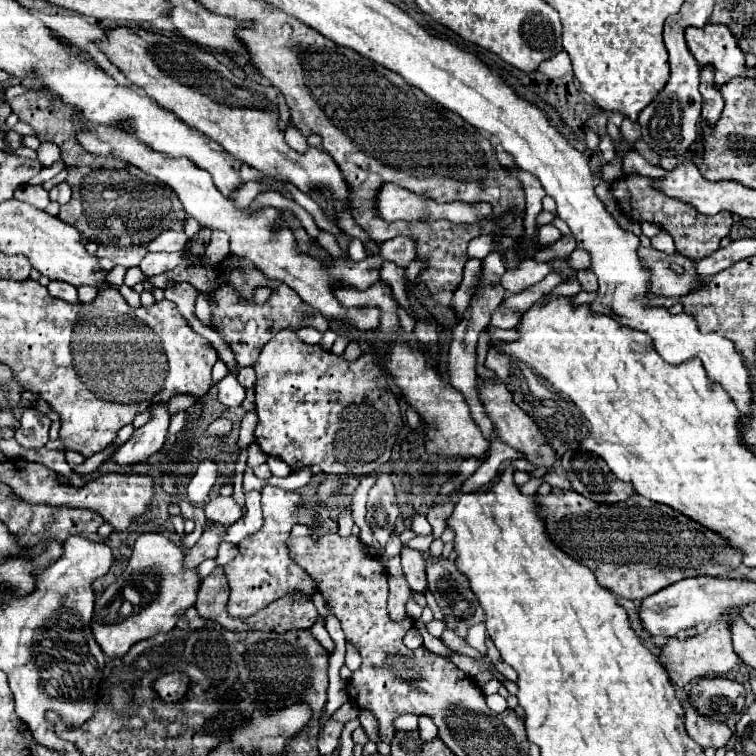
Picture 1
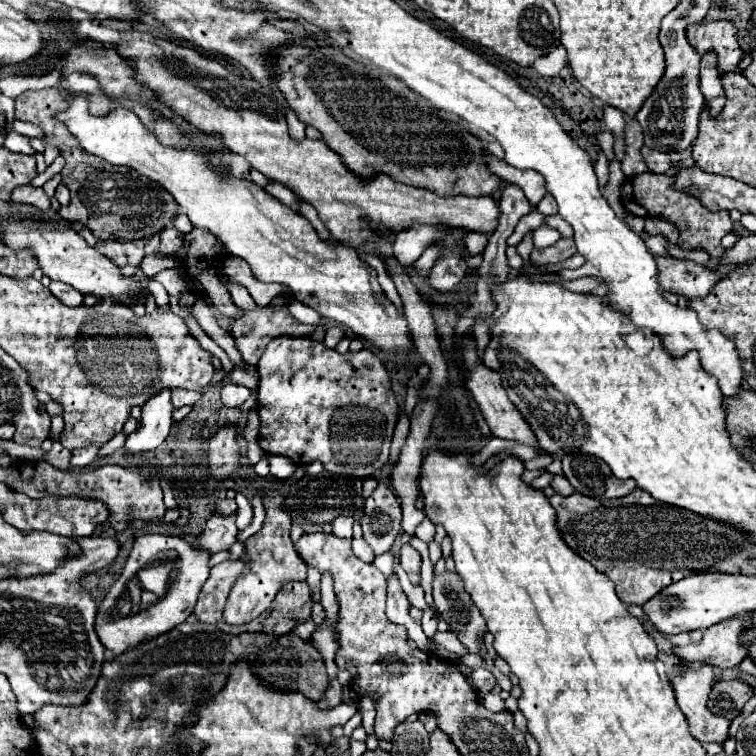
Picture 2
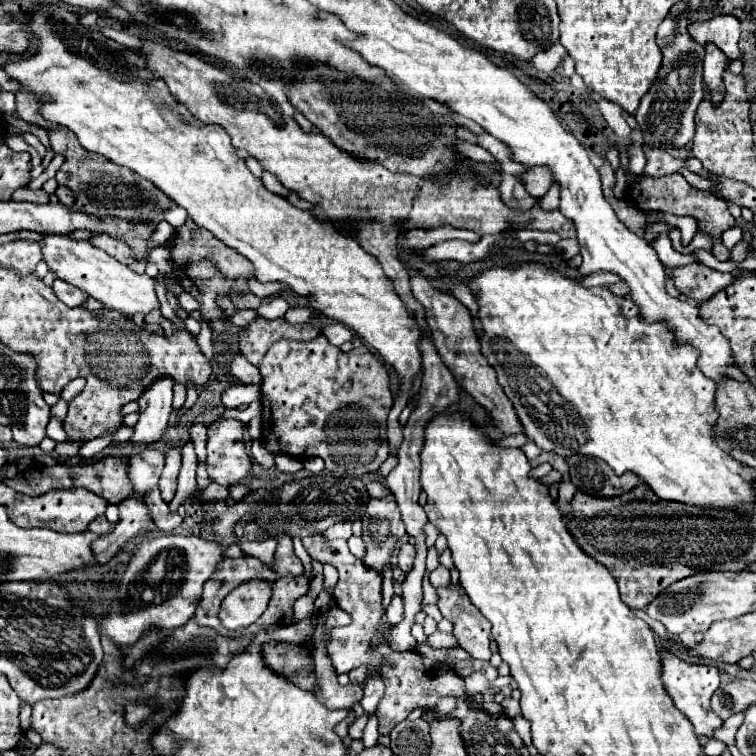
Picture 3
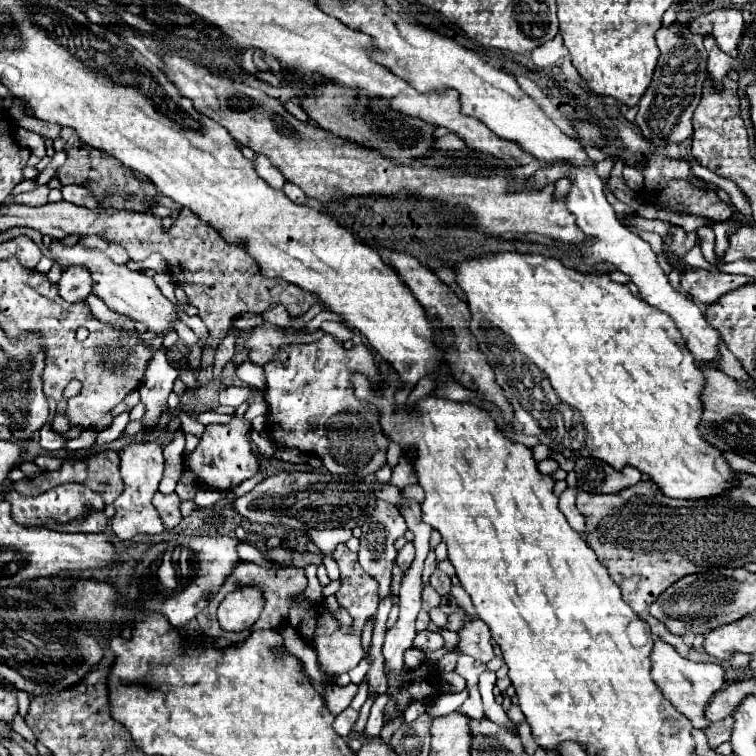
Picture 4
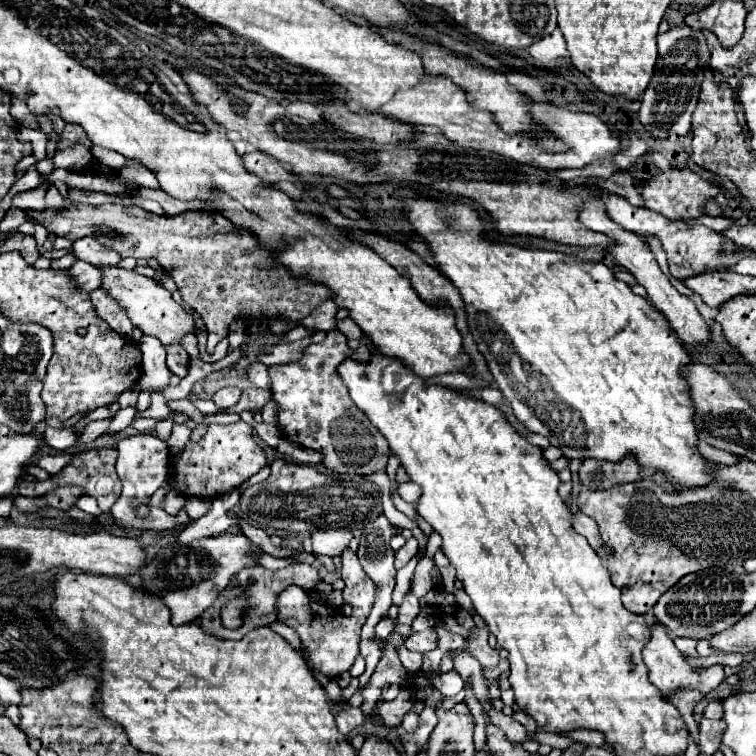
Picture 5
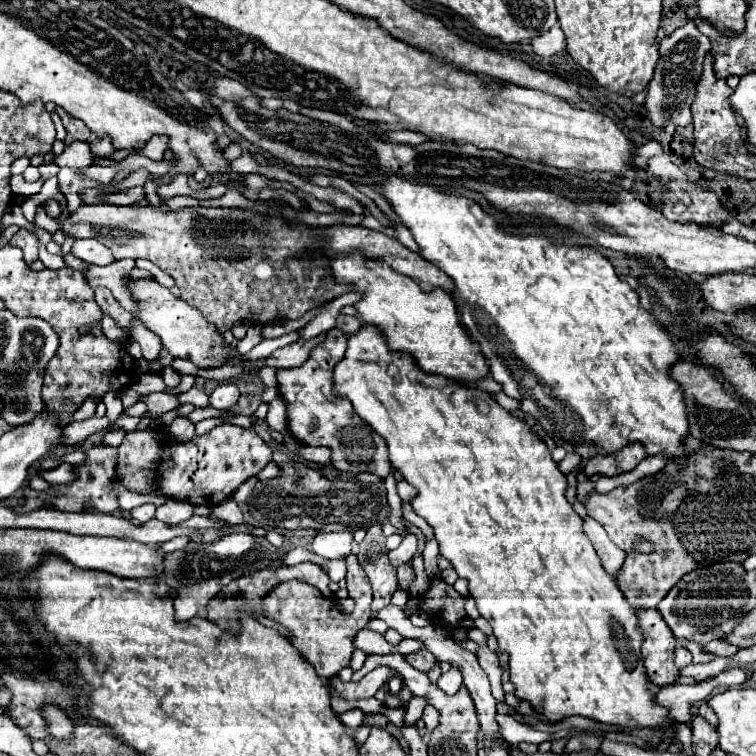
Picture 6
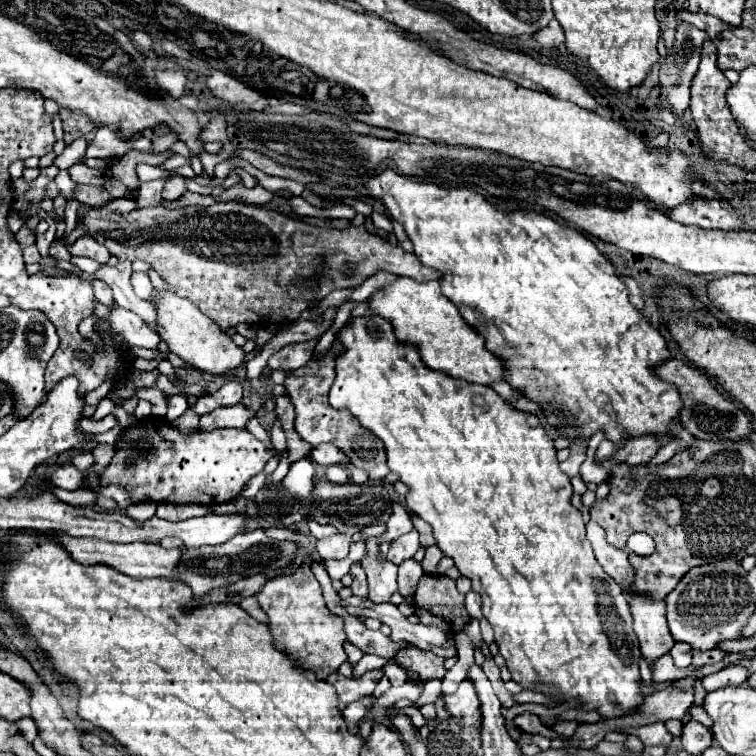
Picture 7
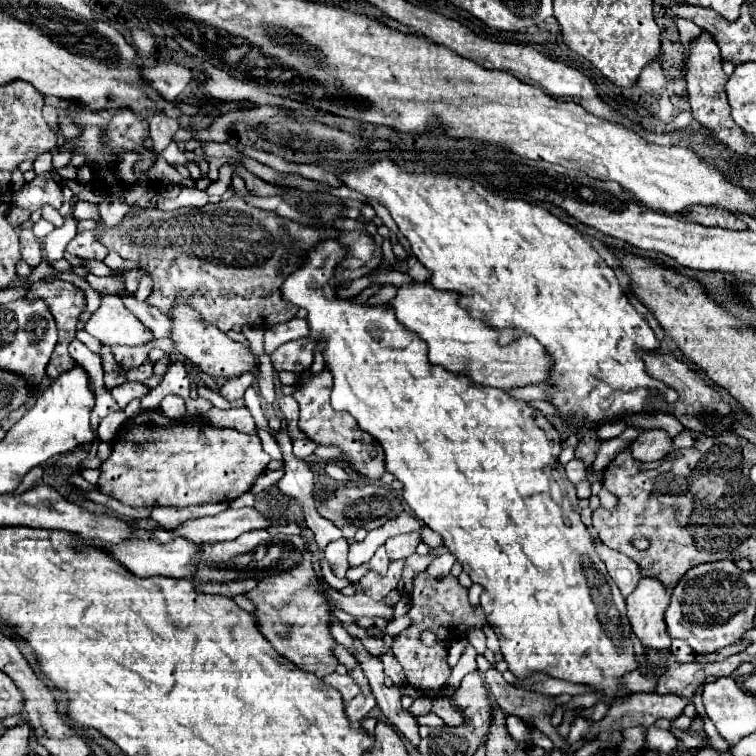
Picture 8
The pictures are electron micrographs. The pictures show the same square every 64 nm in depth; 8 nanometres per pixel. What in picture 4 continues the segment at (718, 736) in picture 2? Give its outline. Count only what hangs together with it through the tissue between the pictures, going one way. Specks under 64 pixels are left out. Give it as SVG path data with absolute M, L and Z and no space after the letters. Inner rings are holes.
M660 636L654 640L650 660L652 660L652 680L662 690L662 694L674 704L674 708L678 712L682 712L686 718L690 718L690 722L696 728L704 730L710 724L708 718L704 716L704 704L716 690L720 690L724 686L724 668L714 662L700 663L682 658L676 652L676 648L670 646L668 642L664 642Z

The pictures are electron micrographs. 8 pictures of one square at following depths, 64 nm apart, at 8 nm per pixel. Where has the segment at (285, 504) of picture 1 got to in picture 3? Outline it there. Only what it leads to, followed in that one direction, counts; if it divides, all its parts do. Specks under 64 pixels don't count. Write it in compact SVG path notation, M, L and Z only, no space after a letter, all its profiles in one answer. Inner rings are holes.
M276 534L278 538L276 554L276 572L280 576L298 576L304 573L304 567L300 559L295 555L292 539L282 534ZM250 580L234 588L222 602L218 618L228 630L244 630L254 624L266 610L270 600L270 584Z

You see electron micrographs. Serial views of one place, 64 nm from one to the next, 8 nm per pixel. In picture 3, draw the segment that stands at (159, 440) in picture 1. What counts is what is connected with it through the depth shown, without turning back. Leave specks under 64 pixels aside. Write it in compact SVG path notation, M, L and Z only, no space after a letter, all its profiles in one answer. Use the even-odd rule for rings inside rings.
M164 374L142 392L142 396L138 398L140 420L134 426L132 442L150 444L162 438L168 426L168 416L172 412L172 386L174 380Z

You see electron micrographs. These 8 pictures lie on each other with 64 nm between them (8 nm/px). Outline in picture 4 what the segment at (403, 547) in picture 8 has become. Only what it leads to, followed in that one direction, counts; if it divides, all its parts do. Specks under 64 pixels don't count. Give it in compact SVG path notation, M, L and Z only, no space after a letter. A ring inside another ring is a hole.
M406 542L406 546L402 550L398 550L398 558L396 558L396 564L402 568L402 570L408 570L410 564L414 560L414 542Z

